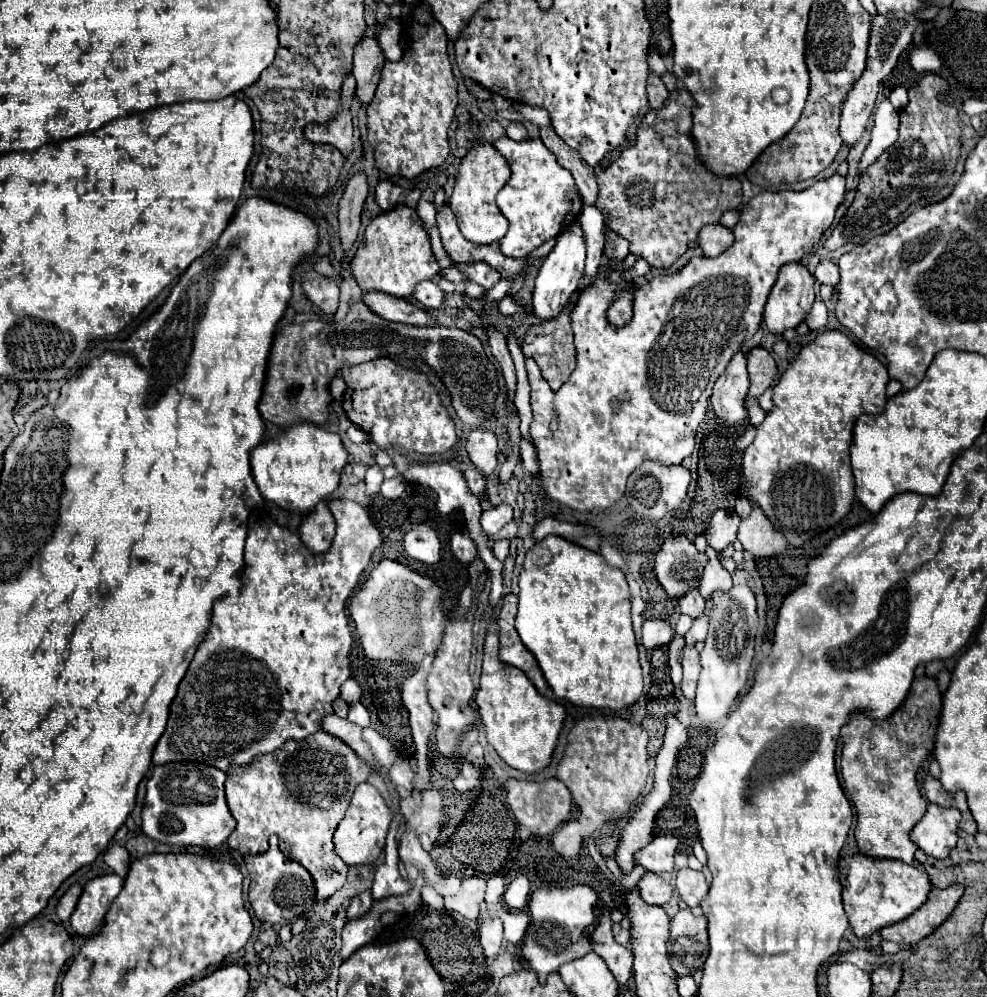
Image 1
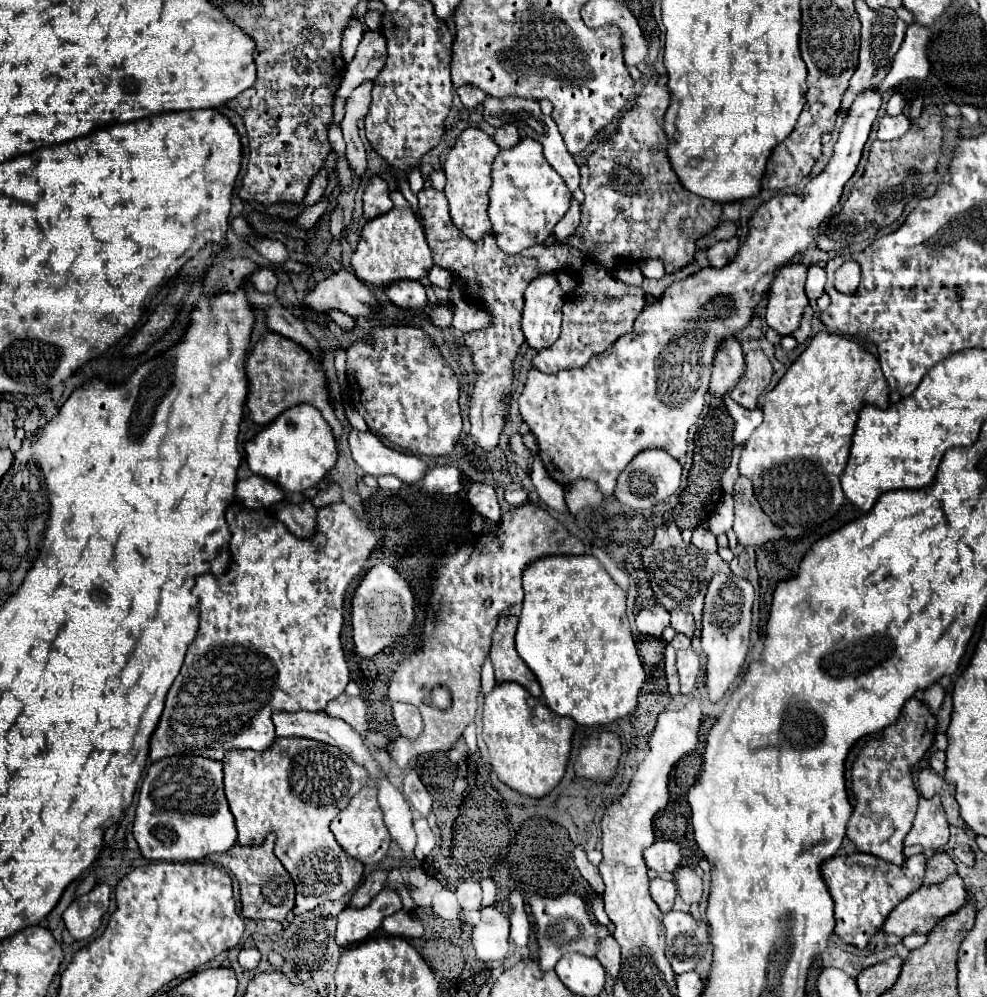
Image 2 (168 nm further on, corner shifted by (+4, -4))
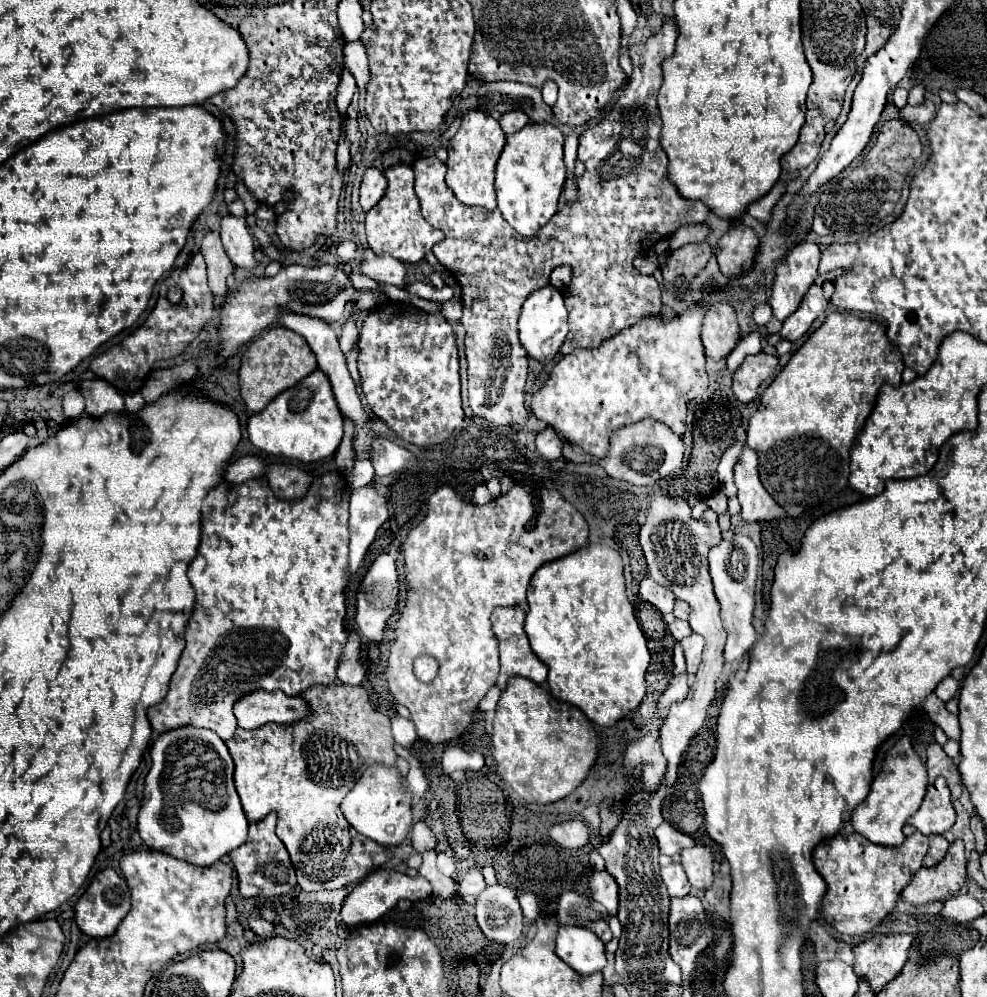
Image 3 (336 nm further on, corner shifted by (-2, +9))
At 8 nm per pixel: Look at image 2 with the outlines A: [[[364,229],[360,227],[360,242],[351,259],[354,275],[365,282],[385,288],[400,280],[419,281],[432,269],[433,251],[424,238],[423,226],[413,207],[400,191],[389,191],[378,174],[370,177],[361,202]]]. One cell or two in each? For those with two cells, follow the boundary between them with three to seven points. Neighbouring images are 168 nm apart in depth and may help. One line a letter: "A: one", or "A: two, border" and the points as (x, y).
A: two, border (391, 191), (389, 193), (391, 207), (385, 212), (364, 221)

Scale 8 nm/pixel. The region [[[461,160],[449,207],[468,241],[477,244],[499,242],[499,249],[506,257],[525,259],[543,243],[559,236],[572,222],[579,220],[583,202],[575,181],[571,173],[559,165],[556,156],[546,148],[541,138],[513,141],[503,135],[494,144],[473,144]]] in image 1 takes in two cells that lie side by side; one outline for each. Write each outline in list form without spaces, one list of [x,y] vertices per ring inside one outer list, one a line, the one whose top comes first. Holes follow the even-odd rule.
[[[503,135],[494,141],[494,148],[504,156],[511,169],[508,183],[498,192],[496,203],[508,221],[506,235],[500,239],[499,249],[508,258],[525,259],[537,248],[579,220],[582,198],[576,190],[571,173],[561,167],[556,156],[546,148],[541,138],[513,141]]]
[[[482,142],[473,144],[461,160],[455,177],[454,193],[449,200],[449,207],[455,215],[458,227],[463,237],[472,243],[500,242],[506,235],[509,224],[496,203],[496,196],[511,177],[508,162],[496,151],[493,144]]]

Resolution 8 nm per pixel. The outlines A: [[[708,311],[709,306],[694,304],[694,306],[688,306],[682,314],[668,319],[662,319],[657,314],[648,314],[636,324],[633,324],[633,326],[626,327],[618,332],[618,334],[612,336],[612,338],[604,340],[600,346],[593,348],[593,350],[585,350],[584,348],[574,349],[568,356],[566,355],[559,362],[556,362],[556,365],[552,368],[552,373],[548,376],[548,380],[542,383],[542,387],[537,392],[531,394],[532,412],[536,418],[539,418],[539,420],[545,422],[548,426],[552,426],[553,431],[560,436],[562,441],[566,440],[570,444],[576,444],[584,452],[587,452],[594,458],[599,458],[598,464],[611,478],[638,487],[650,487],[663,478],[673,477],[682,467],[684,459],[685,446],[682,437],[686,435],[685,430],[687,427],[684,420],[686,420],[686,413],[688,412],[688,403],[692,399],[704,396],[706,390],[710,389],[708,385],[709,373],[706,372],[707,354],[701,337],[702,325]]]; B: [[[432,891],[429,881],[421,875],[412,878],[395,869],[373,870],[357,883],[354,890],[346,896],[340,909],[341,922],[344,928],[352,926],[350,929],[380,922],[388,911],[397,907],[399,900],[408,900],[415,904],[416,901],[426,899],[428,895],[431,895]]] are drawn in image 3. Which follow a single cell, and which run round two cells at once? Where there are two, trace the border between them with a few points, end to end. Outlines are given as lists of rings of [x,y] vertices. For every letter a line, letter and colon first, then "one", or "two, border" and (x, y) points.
A: two, border (681, 438), (661, 421), (644, 418), (616, 430), (610, 437), (607, 453), (599, 459)
B: one

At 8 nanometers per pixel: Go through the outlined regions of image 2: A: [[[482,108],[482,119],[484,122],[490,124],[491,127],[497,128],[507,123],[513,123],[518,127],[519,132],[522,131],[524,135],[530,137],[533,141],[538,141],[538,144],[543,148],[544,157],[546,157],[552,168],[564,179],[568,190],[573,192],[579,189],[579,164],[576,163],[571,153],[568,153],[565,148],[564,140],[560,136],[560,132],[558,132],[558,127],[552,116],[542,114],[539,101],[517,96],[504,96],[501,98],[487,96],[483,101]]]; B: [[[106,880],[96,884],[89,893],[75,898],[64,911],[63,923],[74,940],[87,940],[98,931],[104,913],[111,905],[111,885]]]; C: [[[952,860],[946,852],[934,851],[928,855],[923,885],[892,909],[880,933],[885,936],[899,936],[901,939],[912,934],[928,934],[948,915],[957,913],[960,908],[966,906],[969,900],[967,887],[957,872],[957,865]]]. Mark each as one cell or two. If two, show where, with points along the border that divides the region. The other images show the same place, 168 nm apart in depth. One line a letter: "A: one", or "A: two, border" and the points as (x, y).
A: one
B: one
C: two, border (957, 872), (953, 872), (940, 882), (923, 884)

